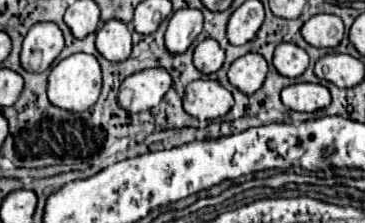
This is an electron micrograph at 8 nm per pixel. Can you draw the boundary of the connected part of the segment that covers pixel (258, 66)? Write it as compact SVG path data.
M249 52L249 54L237 58L231 64L227 76L229 76L229 82L233 86L237 86L245 94L251 94L251 92L259 90L263 80L265 80L265 76L267 76L267 62L265 62L265 58L261 54Z

